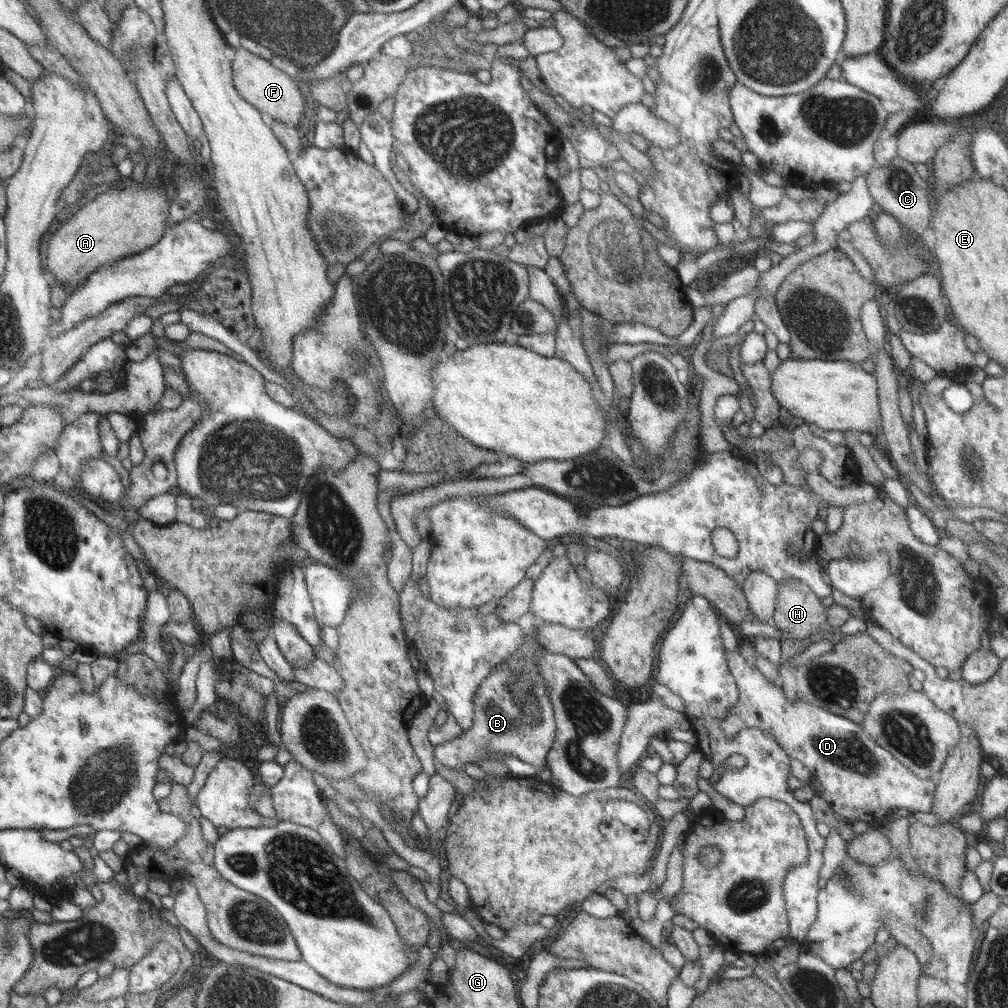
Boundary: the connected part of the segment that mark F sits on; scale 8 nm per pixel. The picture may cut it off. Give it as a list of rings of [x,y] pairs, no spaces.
[[[242,46],[234,50],[233,59],[235,60],[235,87],[238,91],[267,119],[272,118],[299,128],[298,120],[304,110],[304,98],[302,98],[302,92],[298,90],[298,82],[290,78],[283,69],[276,68],[271,61],[256,56]]]

